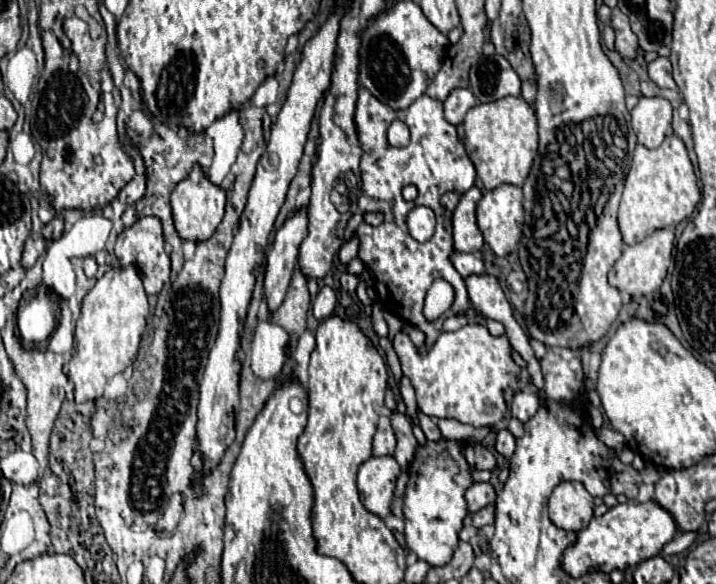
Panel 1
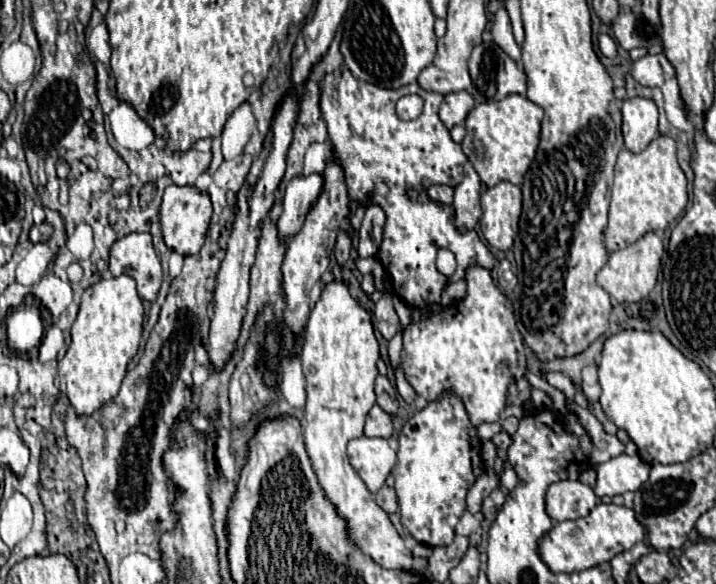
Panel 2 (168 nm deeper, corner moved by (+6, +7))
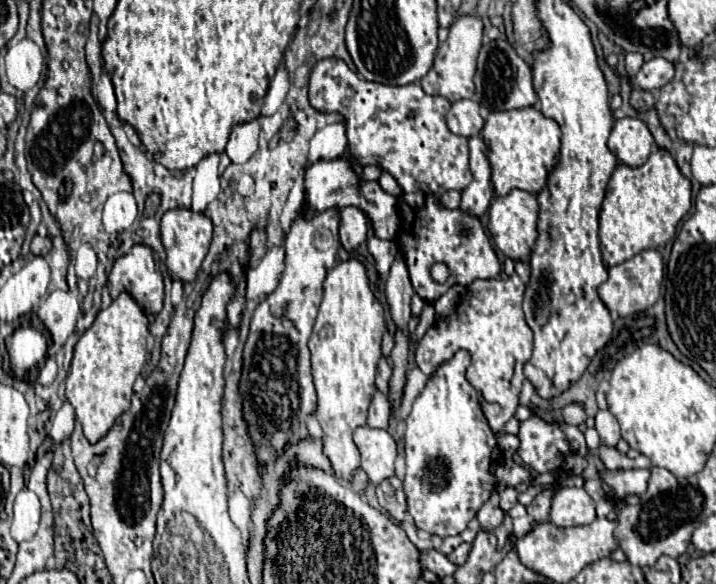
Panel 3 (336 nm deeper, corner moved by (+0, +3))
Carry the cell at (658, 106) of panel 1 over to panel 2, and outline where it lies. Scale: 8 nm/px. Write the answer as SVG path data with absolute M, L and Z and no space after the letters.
M629 98L621 106L623 114L623 140L631 152L641 152L659 134L657 132L657 106L645 98Z

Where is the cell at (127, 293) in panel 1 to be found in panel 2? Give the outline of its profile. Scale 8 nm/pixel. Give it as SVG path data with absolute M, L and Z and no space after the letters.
M131 276L101 280L81 298L77 320L71 326L71 344L59 360L59 380L77 416L91 416L117 396L129 360L137 354L143 326L143 302Z

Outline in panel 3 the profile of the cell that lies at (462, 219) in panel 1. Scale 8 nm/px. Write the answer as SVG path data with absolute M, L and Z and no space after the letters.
M471 136L469 138L469 148L471 148L471 172L473 172L473 182L461 192L461 210L465 214L481 218L493 198L493 184L491 184L491 168L489 160L485 156L485 142L481 136Z

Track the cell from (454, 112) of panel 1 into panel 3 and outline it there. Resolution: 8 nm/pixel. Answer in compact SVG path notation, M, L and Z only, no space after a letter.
M459 100L451 104L447 114L447 126L451 132L459 136L473 136L479 134L483 128L483 118L479 114L479 104L473 100Z

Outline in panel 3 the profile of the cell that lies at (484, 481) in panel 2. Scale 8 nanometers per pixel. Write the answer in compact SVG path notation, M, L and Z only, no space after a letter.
M493 492L491 498L479 508L477 512L477 522L485 528L485 530L491 530L495 526L499 526L503 522L503 516L505 512L499 508L499 494Z

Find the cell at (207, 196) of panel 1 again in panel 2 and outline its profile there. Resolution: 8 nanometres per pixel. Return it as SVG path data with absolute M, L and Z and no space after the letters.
M169 186L161 202L161 234L167 248L181 256L197 254L205 242L211 212L211 200L207 194L201 194L191 186Z

